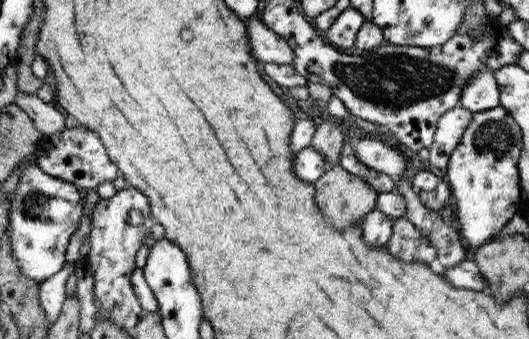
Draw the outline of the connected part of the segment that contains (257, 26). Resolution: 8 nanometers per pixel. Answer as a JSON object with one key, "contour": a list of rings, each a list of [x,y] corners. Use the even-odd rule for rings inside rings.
{"contour":[[[259,17],[246,19],[247,31],[250,35],[249,55],[264,63],[292,65],[295,53],[289,42],[269,29]]]}

